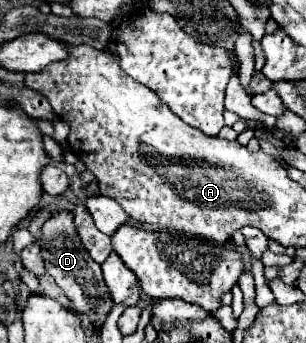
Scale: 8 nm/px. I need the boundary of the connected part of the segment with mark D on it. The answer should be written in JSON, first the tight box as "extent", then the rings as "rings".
{"extent":[40,210,112,324],"rings":[[[56,210],[44,226],[42,226],[42,236],[40,236],[40,248],[42,248],[42,258],[46,264],[46,272],[56,280],[58,286],[66,292],[66,296],[72,300],[72,308],[78,312],[84,324],[92,324],[94,320],[104,322],[108,312],[112,310],[112,300],[108,294],[108,288],[102,278],[100,264],[94,262],[84,248],[70,210]]]}

